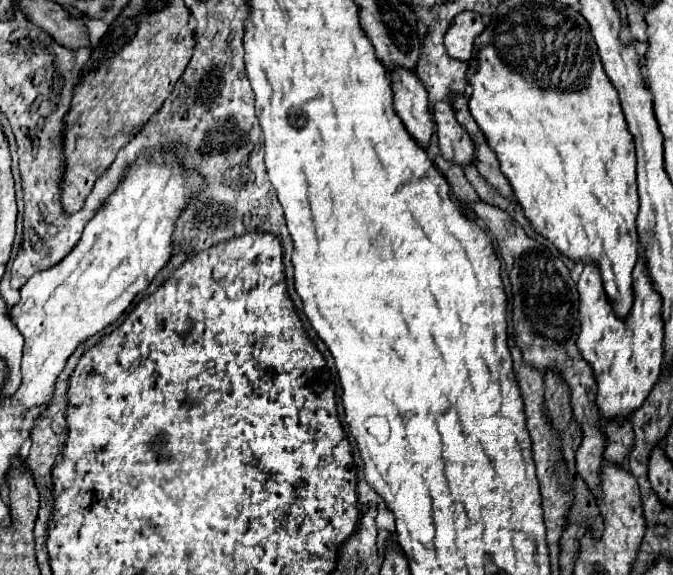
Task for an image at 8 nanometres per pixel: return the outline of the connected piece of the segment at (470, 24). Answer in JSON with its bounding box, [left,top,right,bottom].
[444,12,484,62]

